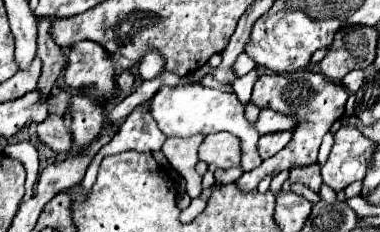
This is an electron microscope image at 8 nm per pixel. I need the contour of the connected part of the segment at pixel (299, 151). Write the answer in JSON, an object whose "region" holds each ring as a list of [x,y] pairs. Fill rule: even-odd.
{"region":[[[296,71],[296,73],[262,73],[258,77],[258,81],[254,83],[254,91],[252,91],[252,103],[260,109],[274,109],[280,111],[284,115],[296,115],[300,117],[300,125],[298,125],[298,137],[292,139],[292,143],[288,143],[280,153],[276,153],[276,157],[266,159],[260,167],[256,167],[254,171],[244,173],[236,185],[242,191],[250,191],[256,189],[258,183],[270,175],[270,173],[278,173],[284,169],[292,169],[292,167],[304,167],[304,165],[312,165],[316,163],[318,157],[318,147],[322,143],[322,137],[328,133],[328,129],[332,127],[332,123],[342,115],[344,105],[348,101],[348,91],[338,85],[338,83],[330,83],[326,81],[324,75],[320,73],[312,73],[312,71]]]}

